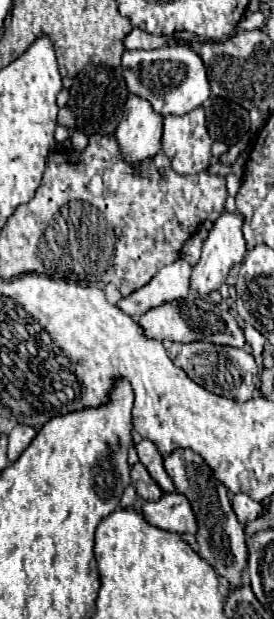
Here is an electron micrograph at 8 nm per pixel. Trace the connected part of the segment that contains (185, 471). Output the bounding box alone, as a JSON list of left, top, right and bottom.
[165,449,247,589]

